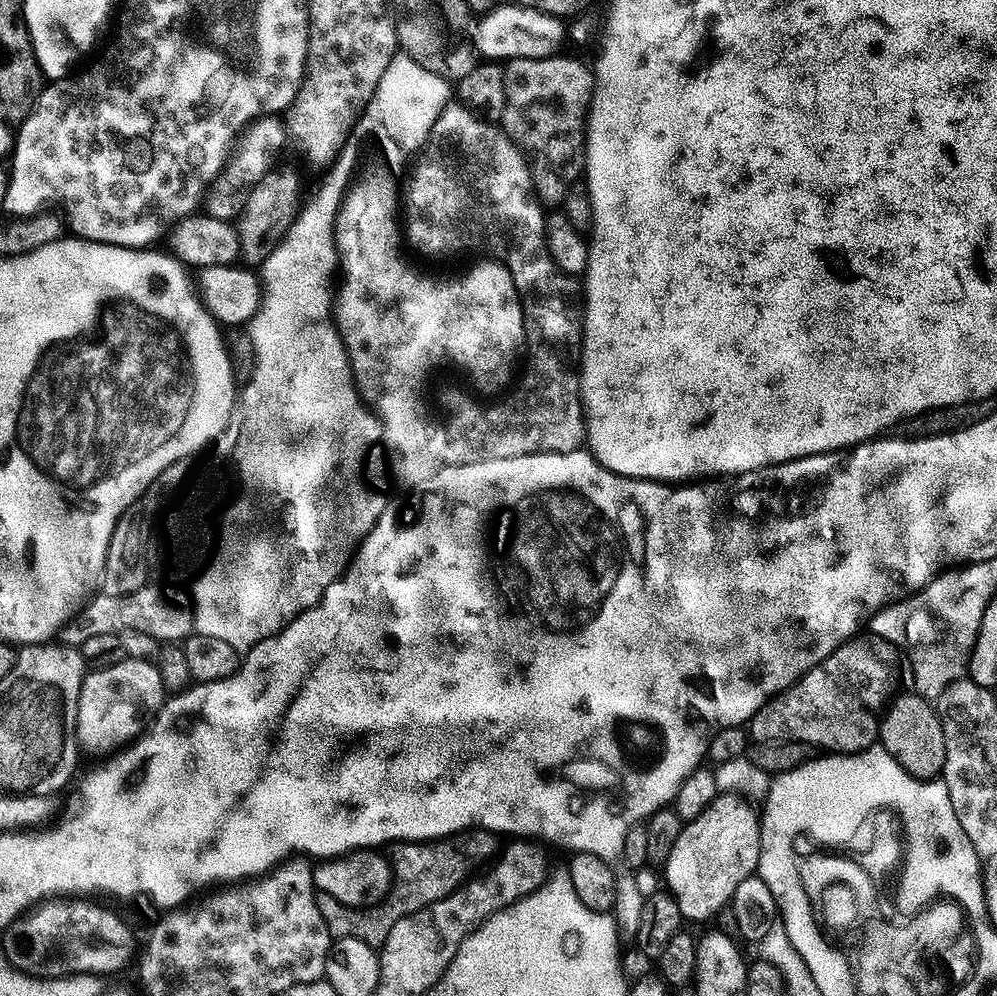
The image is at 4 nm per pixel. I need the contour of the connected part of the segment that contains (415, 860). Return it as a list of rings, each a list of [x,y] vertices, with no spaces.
[[[469,830],[463,834],[457,834],[451,838],[445,838],[435,842],[421,842],[409,844],[401,842],[391,849],[390,863],[392,865],[392,889],[379,904],[367,909],[348,908],[330,898],[330,894],[319,893],[316,897],[316,905],[326,926],[328,935],[333,938],[349,936],[356,938],[358,942],[366,942],[374,949],[381,949],[386,942],[386,934],[390,934],[394,922],[398,918],[414,914],[450,893],[455,892],[469,876],[473,875],[472,863],[484,852],[485,837],[479,831]]]

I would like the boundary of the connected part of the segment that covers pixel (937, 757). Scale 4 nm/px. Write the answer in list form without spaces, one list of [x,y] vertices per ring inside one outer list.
[[[908,690],[906,694],[897,693],[885,707],[878,722],[878,742],[908,771],[911,776],[917,776],[920,780],[931,780],[939,777],[944,771],[944,759],[946,758],[945,735],[942,732],[939,711],[933,703],[925,697]]]

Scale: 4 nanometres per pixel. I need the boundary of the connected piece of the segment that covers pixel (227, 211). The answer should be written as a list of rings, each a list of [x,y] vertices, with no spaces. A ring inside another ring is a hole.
[[[263,116],[259,120],[252,121],[243,135],[239,137],[238,147],[228,163],[224,165],[224,171],[220,173],[208,191],[206,197],[207,215],[219,220],[235,221],[241,210],[244,209],[244,198],[250,189],[265,174],[273,171],[274,165],[277,163],[275,160],[279,158],[280,151],[284,148],[284,140],[286,141],[286,124],[283,119],[276,116]]]

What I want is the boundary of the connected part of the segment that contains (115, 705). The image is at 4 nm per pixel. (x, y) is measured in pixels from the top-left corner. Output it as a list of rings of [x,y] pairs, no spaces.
[[[125,658],[117,664],[89,671],[78,700],[78,718],[74,722],[80,744],[88,752],[108,754],[136,739],[142,723],[151,721],[166,699],[166,689],[155,663],[148,658]]]

